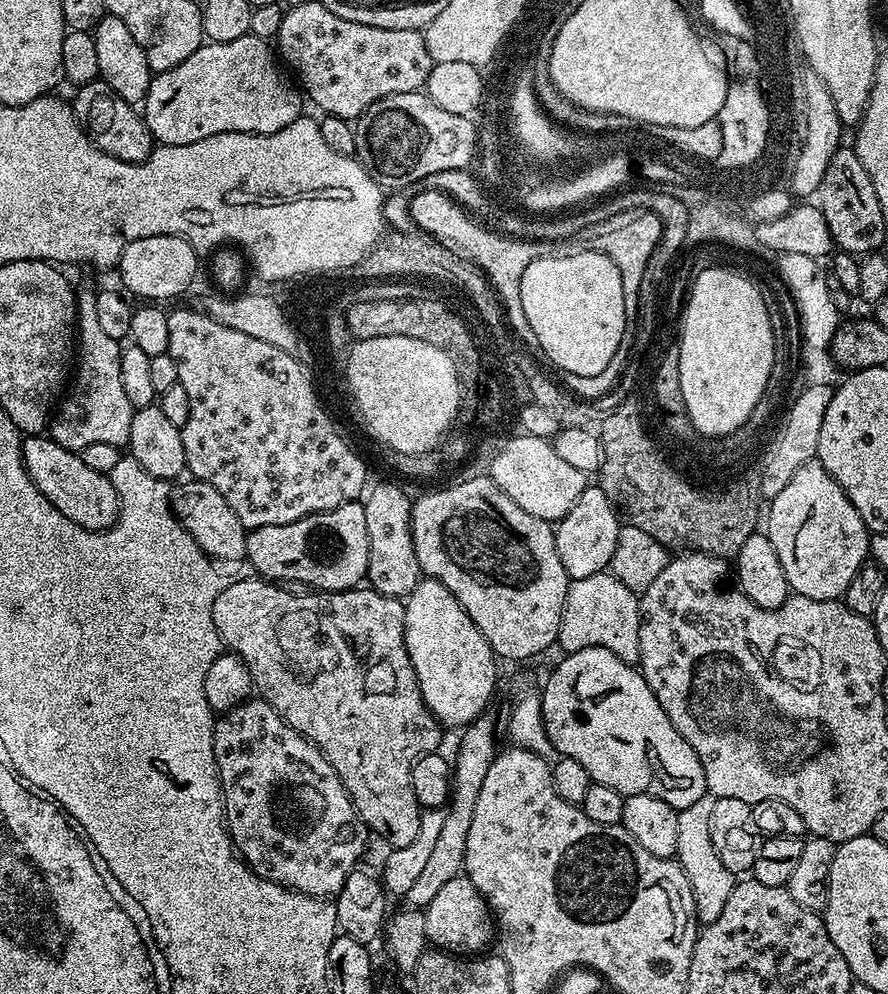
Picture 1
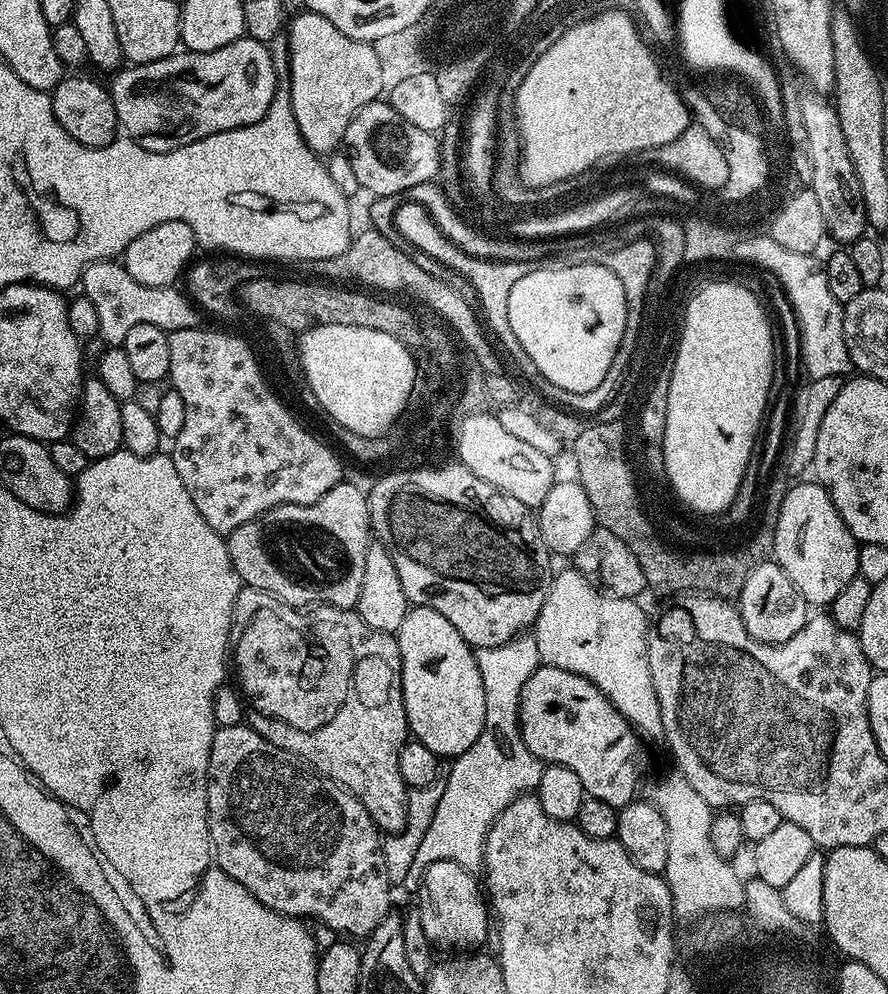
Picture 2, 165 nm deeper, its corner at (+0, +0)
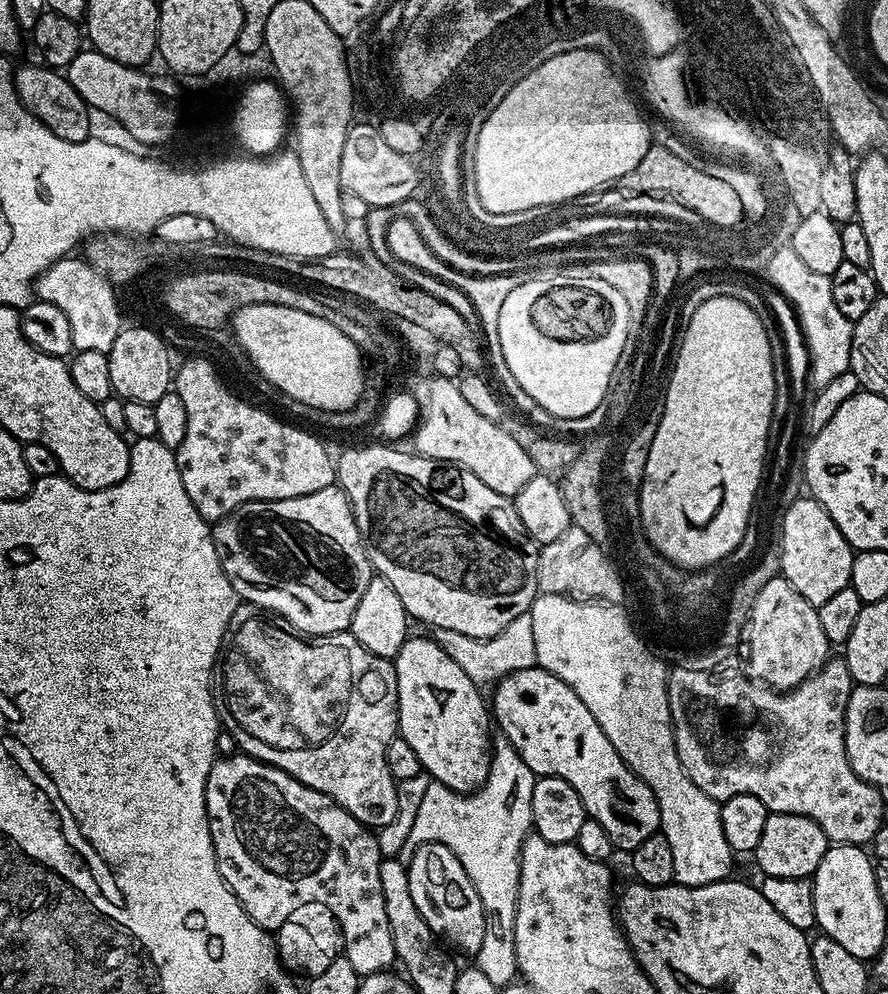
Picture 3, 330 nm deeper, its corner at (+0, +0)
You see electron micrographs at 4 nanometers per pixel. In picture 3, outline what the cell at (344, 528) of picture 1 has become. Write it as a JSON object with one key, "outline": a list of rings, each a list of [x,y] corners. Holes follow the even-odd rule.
{"outline":[[[335,483],[326,486],[326,490],[302,494],[302,498],[246,502],[215,521],[211,530],[218,562],[241,601],[275,614],[285,625],[305,636],[329,636],[351,629],[354,610],[362,602],[366,586],[370,586],[374,569],[360,537],[352,503]]]}

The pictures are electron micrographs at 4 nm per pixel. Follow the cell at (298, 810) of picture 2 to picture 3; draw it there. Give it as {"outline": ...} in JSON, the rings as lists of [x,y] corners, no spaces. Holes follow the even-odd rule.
{"outline":[[[221,755],[212,763],[212,769],[206,778],[206,814],[208,815],[210,838],[214,842],[214,858],[218,862],[218,874],[222,874],[226,886],[230,886],[230,890],[236,895],[238,902],[242,902],[242,910],[246,910],[246,914],[250,914],[250,918],[258,926],[277,930],[300,904],[320,902],[324,906],[328,906],[333,911],[334,917],[337,918],[344,936],[343,955],[348,957],[350,966],[354,966],[354,970],[361,978],[391,969],[397,963],[397,958],[394,950],[394,938],[390,934],[390,918],[386,918],[386,898],[382,898],[382,874],[380,873],[382,857],[376,841],[376,832],[367,828],[362,822],[358,822],[342,806],[338,806],[338,802],[334,802],[334,798],[330,798],[318,790],[310,790],[310,786],[298,782],[281,768],[275,768],[261,760],[255,760],[252,756],[235,755]]]}

